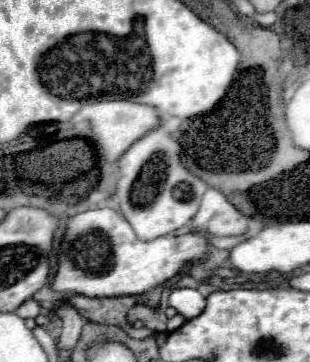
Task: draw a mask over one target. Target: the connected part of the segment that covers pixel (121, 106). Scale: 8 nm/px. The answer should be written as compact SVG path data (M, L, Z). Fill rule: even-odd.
M106 99L98 103L88 103L80 111L82 119L88 119L92 123L92 137L90 141L96 147L96 155L100 161L116 161L120 159L122 151L134 143L134 139L140 139L150 131L150 127L156 127L160 123L160 117L154 113L152 107L142 107L138 103L130 103L126 99Z

